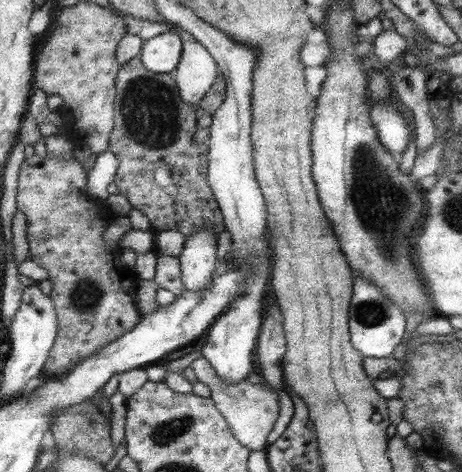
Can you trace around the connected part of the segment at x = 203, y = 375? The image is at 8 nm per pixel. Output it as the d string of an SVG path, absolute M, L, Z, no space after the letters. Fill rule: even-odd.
M204 357L197 358L190 363L190 368L197 377L197 382L203 383L209 388L210 399L214 401L218 411L226 419L230 431L238 439L239 444L245 445L250 451L264 450L267 446L266 436L279 416L277 393L271 389L251 385L247 380L243 380L235 385L225 385L217 375L215 370Z

